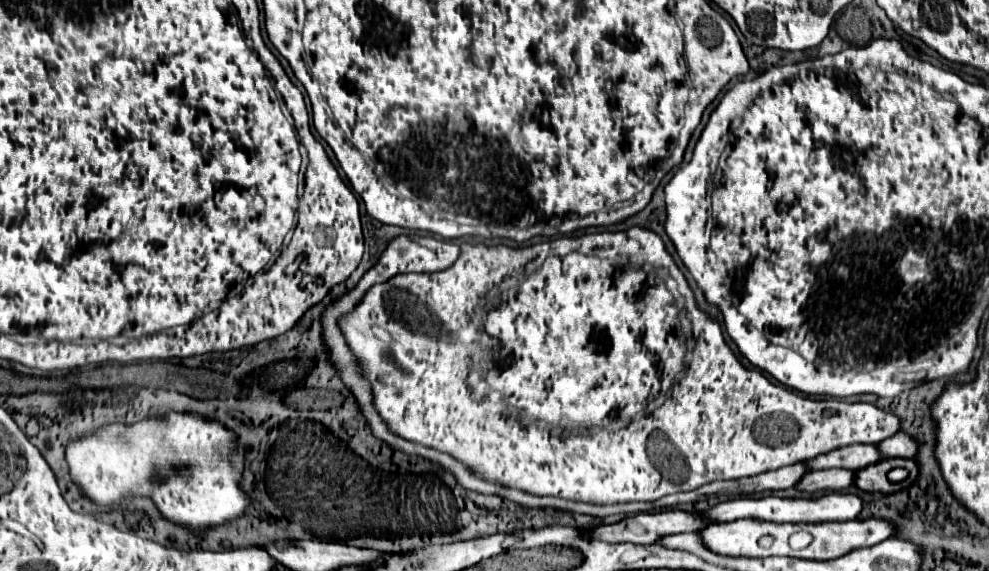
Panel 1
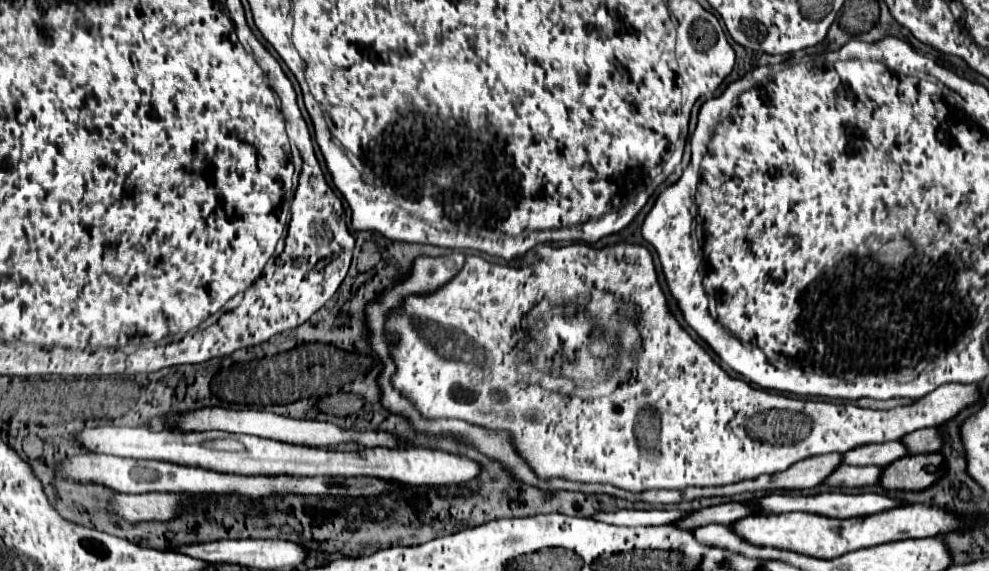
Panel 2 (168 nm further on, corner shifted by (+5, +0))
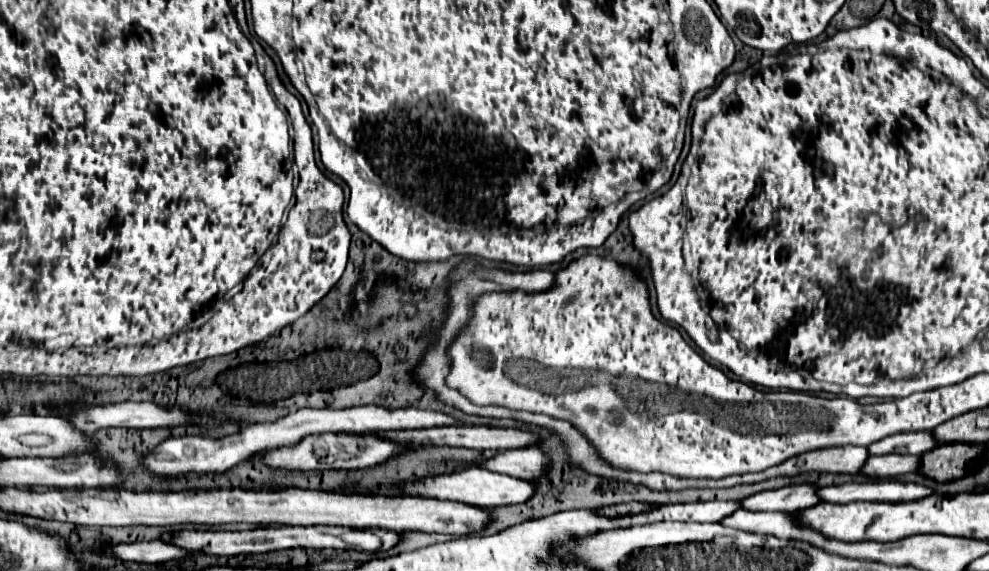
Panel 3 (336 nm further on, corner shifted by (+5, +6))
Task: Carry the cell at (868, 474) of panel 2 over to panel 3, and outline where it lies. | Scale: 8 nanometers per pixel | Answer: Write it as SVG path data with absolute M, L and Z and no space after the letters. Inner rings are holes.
M886 454L886 456L870 456L862 472L874 478L892 478L900 474L918 472L918 468L920 468L920 456Z

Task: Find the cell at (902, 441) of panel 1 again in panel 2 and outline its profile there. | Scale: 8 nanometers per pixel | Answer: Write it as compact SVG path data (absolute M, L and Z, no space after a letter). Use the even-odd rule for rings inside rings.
M922 428L918 432L910 432L910 436L904 436L902 444L910 448L910 454L938 452L942 448L942 436L936 432L936 428Z

